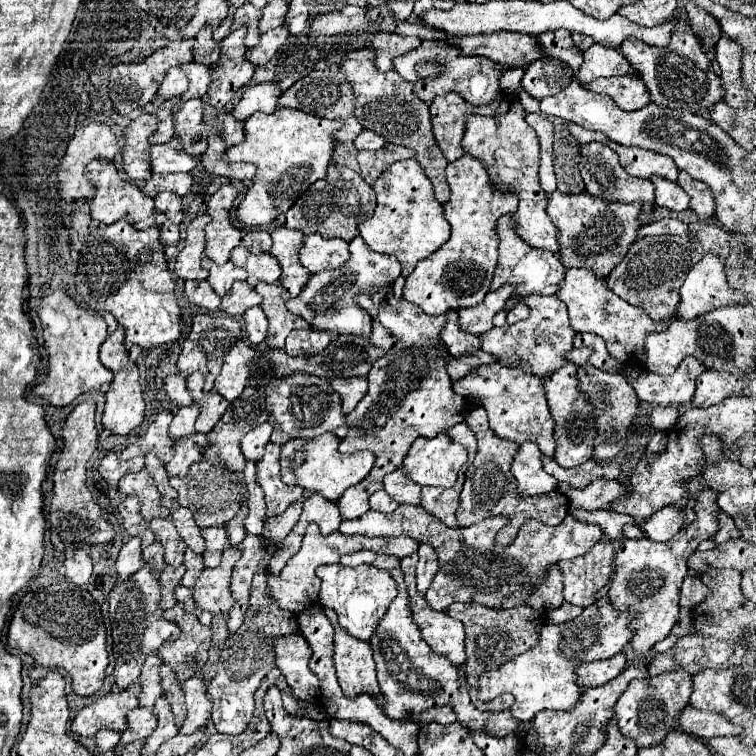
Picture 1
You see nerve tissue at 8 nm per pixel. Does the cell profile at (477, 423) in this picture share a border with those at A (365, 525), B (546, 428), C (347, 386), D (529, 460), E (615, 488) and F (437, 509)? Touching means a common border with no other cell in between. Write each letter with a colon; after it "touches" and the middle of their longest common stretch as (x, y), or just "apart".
A: touches (521, 526)
B: touches (492, 430)
C: apart
D: touches (516, 480)
E: touches (568, 499)
F: touches (458, 504)

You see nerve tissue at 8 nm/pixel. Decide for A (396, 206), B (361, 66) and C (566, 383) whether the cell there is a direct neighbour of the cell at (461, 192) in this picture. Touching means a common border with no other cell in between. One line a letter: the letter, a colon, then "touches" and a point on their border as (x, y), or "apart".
A: touches (440, 246)
B: touches (447, 183)
C: apart

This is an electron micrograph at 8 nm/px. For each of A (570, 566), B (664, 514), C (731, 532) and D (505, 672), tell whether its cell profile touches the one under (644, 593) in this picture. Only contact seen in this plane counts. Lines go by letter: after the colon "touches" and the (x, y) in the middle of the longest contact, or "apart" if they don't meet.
A: touches (612, 562)
B: touches (668, 538)
C: touches (718, 525)
D: touches (623, 611)

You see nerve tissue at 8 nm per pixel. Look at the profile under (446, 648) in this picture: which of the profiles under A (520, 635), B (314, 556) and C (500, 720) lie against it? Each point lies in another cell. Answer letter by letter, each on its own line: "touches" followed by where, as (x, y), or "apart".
A: touches (465, 634)
B: touches (408, 554)
C: touches (417, 623)

